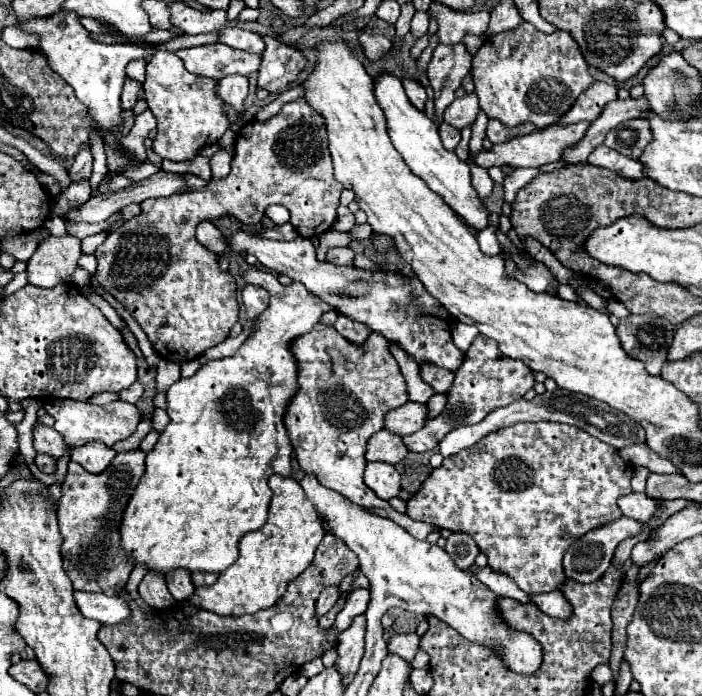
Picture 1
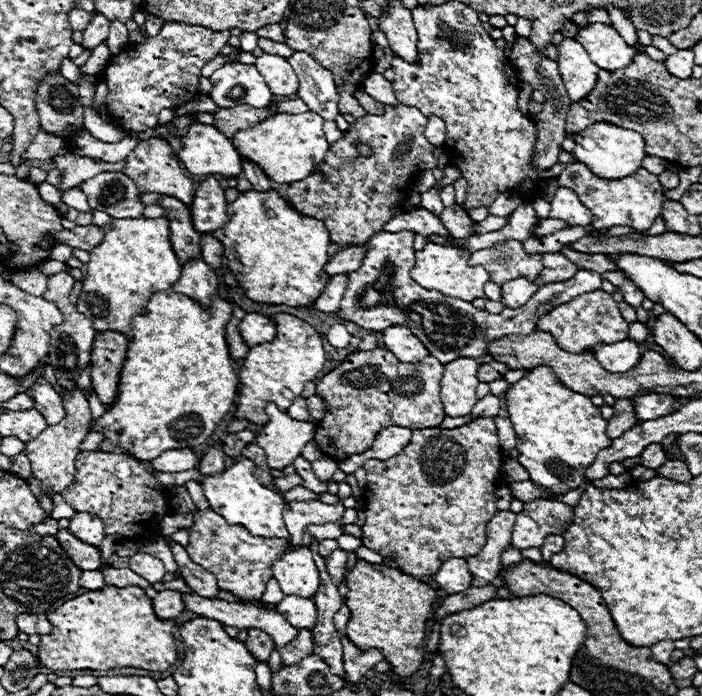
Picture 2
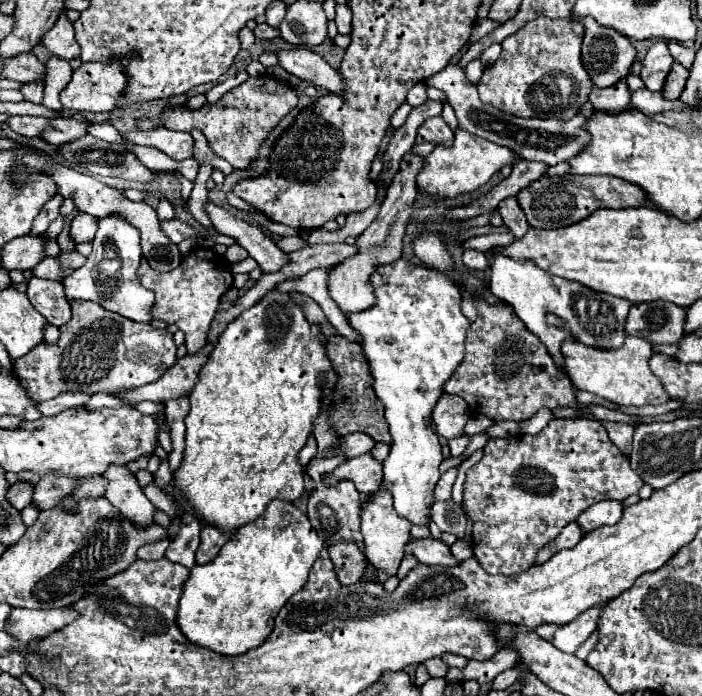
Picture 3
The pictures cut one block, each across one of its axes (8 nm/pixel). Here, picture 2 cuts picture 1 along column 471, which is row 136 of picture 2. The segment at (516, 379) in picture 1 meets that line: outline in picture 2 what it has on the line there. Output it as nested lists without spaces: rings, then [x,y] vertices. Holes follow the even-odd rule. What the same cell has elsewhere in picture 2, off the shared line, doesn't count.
[[[386,106],[382,116],[374,116],[374,114],[366,114],[362,118],[356,120],[356,126],[352,130],[346,130],[346,136],[342,140],[338,140],[336,144],[330,146],[330,150],[326,152],[326,160],[324,160],[324,174],[312,174],[304,180],[292,182],[288,184],[288,192],[286,192],[286,200],[300,212],[304,212],[306,216],[316,216],[318,220],[324,220],[324,224],[328,226],[330,232],[330,240],[336,244],[364,244],[372,234],[382,232],[382,226],[392,220],[392,216],[402,214],[404,210],[404,200],[410,192],[410,180],[418,170],[432,170],[438,166],[434,152],[434,146],[428,144],[428,140],[424,138],[424,128],[428,124],[428,118],[412,106]],[[354,142],[366,142],[372,146],[374,154],[370,158],[364,158],[356,152]]]

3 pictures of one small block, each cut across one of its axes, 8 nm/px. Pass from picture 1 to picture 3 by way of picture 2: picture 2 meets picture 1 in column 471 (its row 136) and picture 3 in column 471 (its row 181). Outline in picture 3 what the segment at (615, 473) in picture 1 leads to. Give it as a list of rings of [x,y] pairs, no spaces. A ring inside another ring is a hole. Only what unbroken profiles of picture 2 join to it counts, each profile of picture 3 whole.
[[[588,418],[550,420],[538,434],[518,434],[510,438],[488,440],[484,456],[466,472],[464,482],[464,512],[472,520],[472,542],[474,556],[480,566],[490,574],[514,576],[534,566],[536,554],[544,548],[558,532],[574,522],[586,508],[600,500],[626,500],[638,494],[642,478],[630,468],[628,458],[610,442],[602,422]]]

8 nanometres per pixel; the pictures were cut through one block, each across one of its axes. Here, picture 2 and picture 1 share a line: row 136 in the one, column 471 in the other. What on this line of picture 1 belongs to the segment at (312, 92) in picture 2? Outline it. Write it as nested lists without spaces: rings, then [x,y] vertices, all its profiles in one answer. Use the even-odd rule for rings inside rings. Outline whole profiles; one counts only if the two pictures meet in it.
[[[456,322],[452,327],[453,342],[463,352],[464,356],[466,356],[470,344],[478,334],[479,330],[476,326],[462,322]]]

